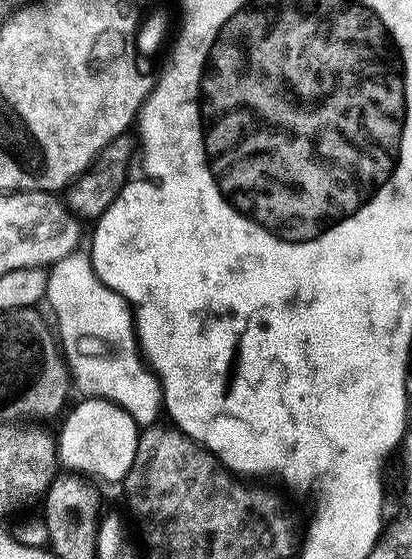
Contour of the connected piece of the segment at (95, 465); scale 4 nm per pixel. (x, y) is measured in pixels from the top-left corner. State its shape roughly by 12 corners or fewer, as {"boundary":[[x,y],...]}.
{"boundary":[[83,398],[62,417],[59,463],[118,485],[140,425],[113,402]]}

